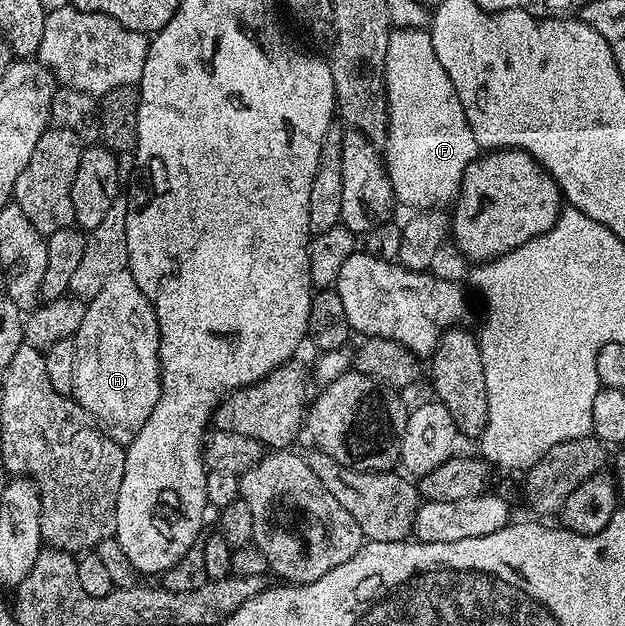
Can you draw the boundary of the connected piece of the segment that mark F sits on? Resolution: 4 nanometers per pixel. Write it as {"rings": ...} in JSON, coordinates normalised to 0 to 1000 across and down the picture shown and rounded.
{"rings":[[[640,137],[637,150],[618,144],[621,201],[614,225],[614,260],[627,291],[630,318],[642,331],[645,326],[650,332],[659,332],[656,335],[683,335],[725,327],[739,305],[746,268],[768,248],[755,201],[749,201],[749,188],[742,182],[742,169],[736,169],[730,137],[714,137],[714,144],[720,153],[691,153],[685,137]]]}

